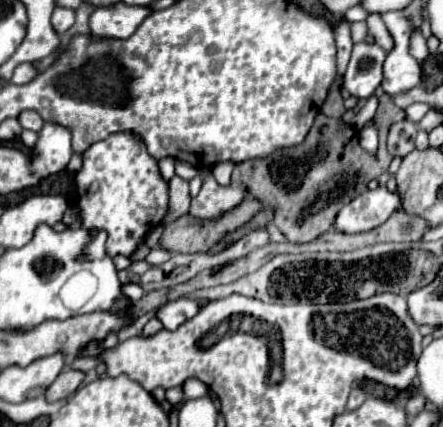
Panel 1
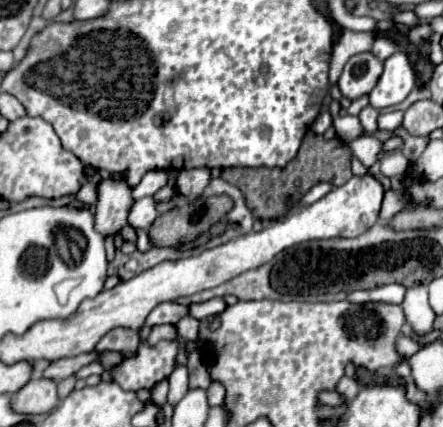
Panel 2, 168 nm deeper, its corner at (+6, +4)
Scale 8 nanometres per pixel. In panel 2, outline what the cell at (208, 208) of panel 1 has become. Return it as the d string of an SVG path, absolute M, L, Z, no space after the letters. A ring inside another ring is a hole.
M196 168L196 170L180 170L176 178L176 188L184 196L200 196L204 188L210 182L210 170L208 168Z

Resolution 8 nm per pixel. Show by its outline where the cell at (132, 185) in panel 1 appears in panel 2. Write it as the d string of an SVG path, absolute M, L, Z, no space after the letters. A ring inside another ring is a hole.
M122 178L102 180L98 186L98 204L96 204L96 228L104 236L114 236L126 226L126 216L132 206L130 188Z

